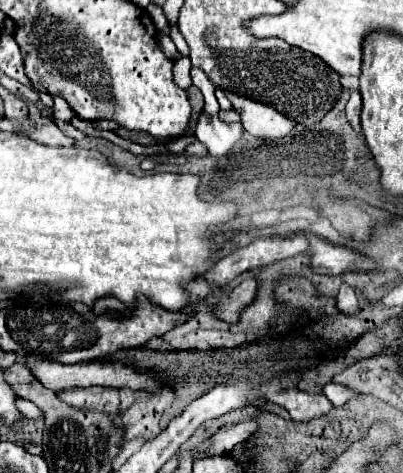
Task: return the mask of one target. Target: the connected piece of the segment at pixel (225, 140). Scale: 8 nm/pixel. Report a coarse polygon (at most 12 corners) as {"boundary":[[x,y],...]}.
{"boundary":[[201,110],[195,136],[211,156],[225,156],[241,140],[241,124]]}

